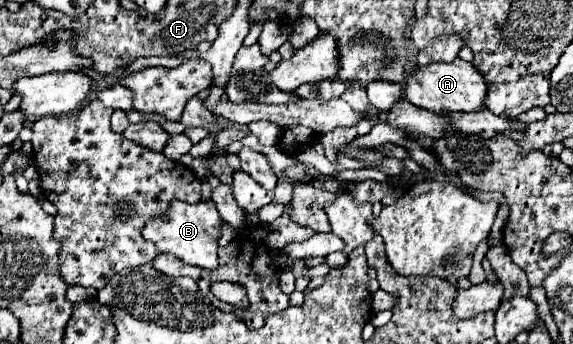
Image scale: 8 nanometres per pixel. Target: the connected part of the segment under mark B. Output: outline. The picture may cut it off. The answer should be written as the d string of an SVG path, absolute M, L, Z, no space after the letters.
M212 200L198 202L198 204L172 202L172 206L168 210L168 216L170 216L168 222L164 222L160 218L150 218L150 222L146 222L146 226L142 230L144 240L154 242L158 252L172 254L178 260L182 260L184 264L200 266L200 268L208 268L208 270L218 268L216 252L218 252L218 238L220 238L222 218L220 218L214 202Z

